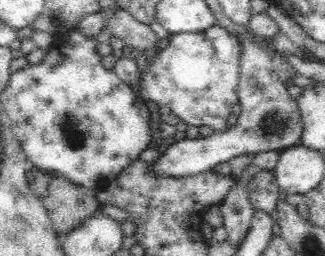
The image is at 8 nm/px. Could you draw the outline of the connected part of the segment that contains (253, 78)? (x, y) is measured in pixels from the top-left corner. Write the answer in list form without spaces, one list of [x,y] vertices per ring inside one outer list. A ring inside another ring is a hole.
[[[233,32],[233,35],[241,47],[238,102],[242,108],[238,123],[225,133],[213,133],[209,137],[199,137],[195,140],[183,139],[167,145],[157,160],[148,164],[148,172],[152,172],[154,178],[195,176],[241,154],[257,154],[268,150],[280,152],[300,144],[303,132],[302,116],[296,100],[289,97],[284,82],[275,73],[271,54],[262,47],[260,40],[250,33]]]

